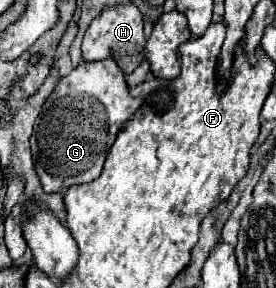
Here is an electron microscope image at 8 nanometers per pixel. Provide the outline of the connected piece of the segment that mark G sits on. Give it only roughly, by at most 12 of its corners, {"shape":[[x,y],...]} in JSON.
{"shape":[[114,56],[60,78],[34,122],[44,192],[98,178],[142,102]]}

